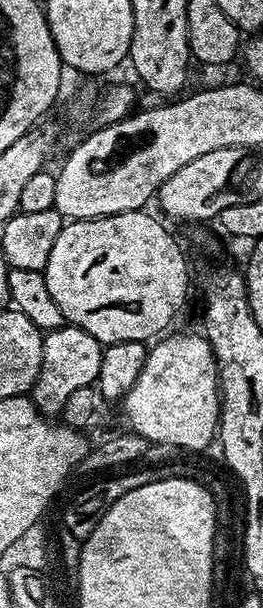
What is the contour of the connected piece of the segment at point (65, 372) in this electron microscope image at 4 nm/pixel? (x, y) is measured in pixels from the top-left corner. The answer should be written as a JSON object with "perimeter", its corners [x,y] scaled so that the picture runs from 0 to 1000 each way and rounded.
{"perimeter":[[[247,533],[163,549],[163,584],[141,625],[110,643],[110,653],[167,684],[224,684],[247,661],[293,638],[373,630],[395,571],[300,536]]]}

